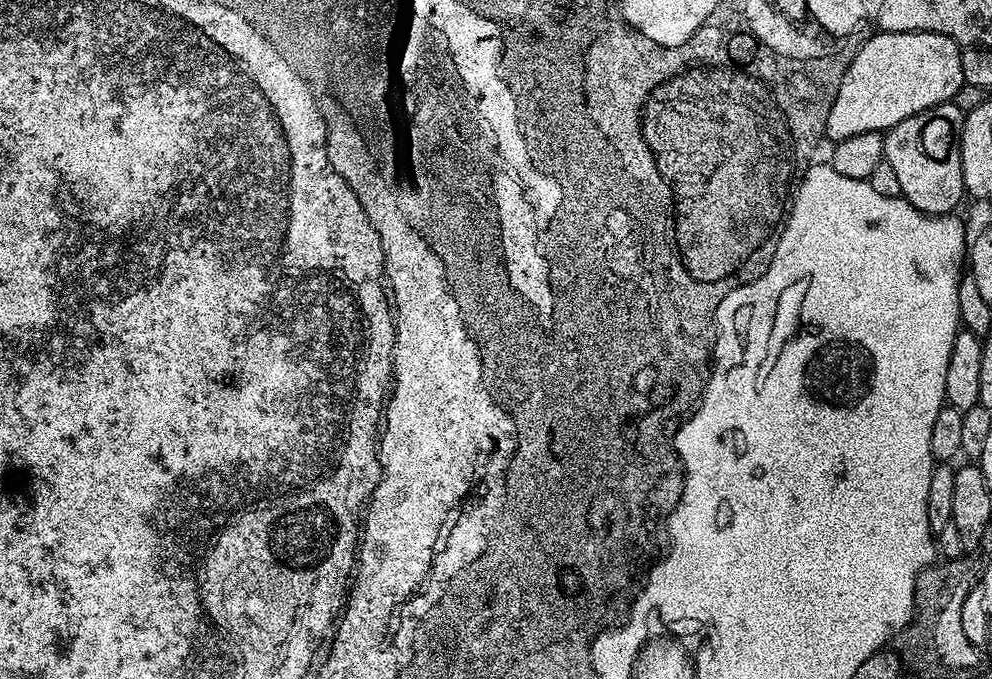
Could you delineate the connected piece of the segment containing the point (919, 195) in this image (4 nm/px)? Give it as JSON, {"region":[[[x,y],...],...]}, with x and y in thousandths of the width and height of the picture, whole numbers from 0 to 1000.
{"region":[[[957,150],[929,162],[896,189],[891,200],[890,234],[895,236],[897,244],[901,244],[901,252],[905,255],[905,268],[909,268],[907,287],[917,296],[922,306],[939,318],[954,318],[963,314],[968,293],[973,293],[974,289],[970,262],[970,227],[968,225],[968,199],[972,190],[974,165],[966,155],[967,152]]]}

